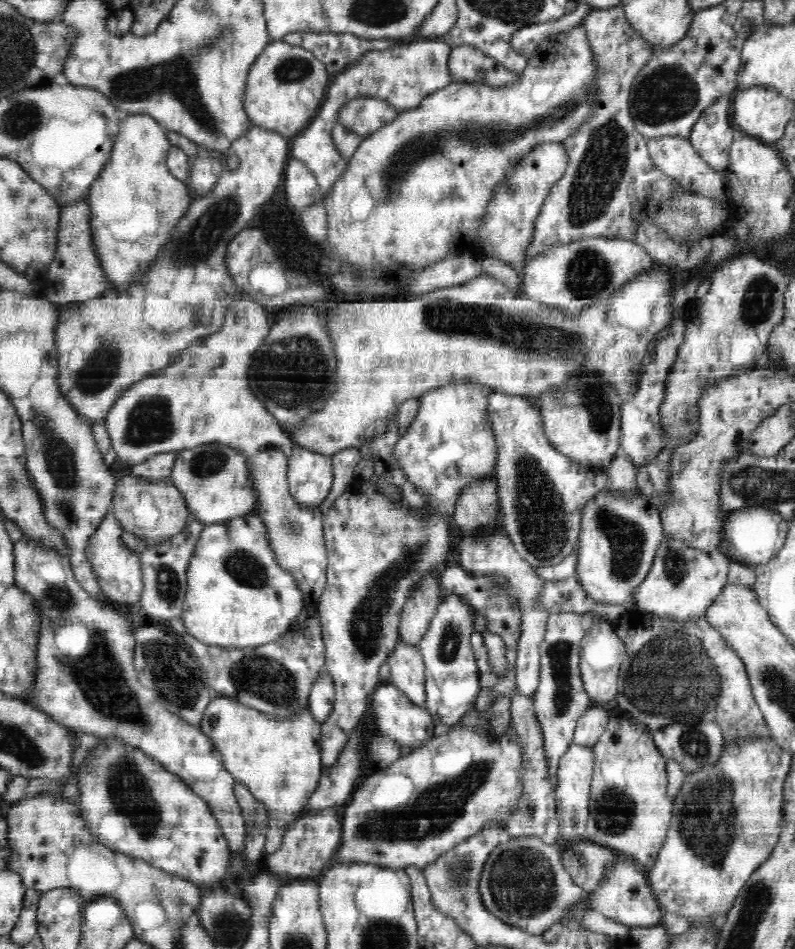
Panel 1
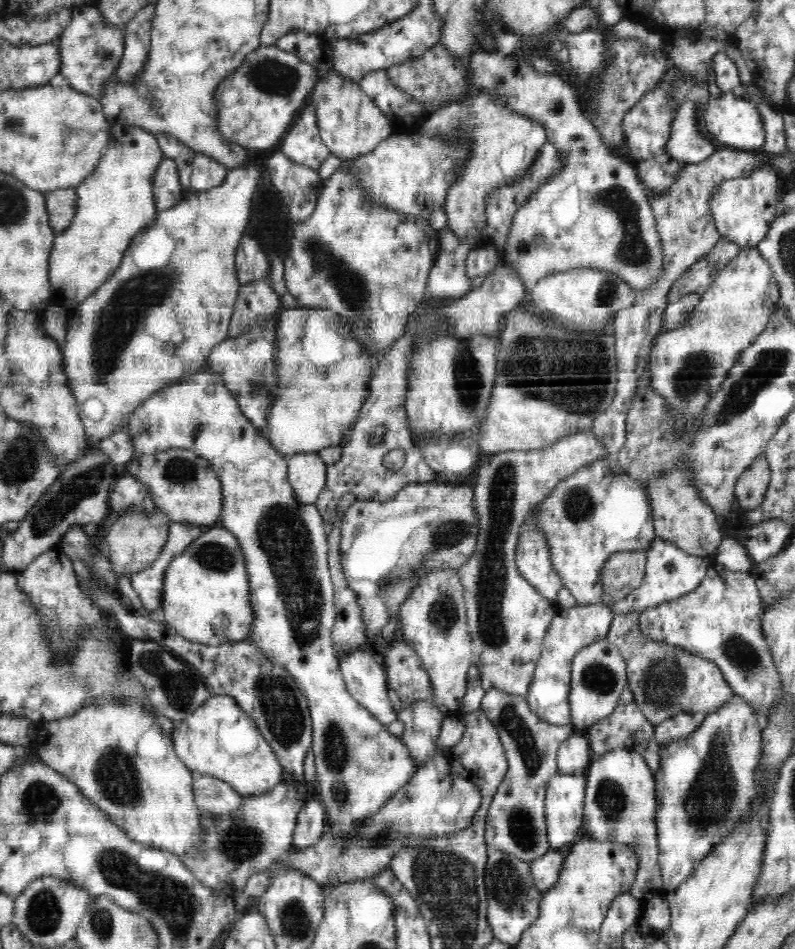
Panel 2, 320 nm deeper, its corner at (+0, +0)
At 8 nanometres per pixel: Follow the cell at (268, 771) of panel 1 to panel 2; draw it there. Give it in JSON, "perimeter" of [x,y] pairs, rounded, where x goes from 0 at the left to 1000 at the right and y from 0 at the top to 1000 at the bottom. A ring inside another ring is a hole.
{"perimeter":[[[289,733],[264,734],[236,757],[221,762],[215,779],[223,798],[245,817],[274,819],[307,839],[336,836],[358,823],[358,813],[323,763]]]}

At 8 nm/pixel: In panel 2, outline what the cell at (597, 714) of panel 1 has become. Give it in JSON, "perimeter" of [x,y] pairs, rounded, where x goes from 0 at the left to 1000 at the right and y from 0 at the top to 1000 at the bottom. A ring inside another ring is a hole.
{"perimeter":[[[722,770],[702,789],[701,813],[704,816],[736,813],[743,802],[742,783],[736,771]]]}

